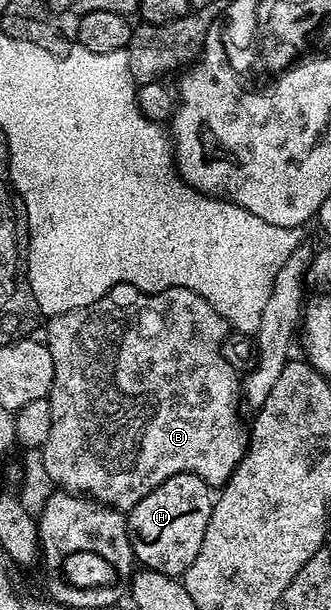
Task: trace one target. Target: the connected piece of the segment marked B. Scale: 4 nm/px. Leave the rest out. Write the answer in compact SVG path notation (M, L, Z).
M120 283L109 290L102 298L95 301L90 308L72 310L48 319L49 338L47 345L51 360L55 364L55 376L49 389L51 408L51 432L47 435L45 445L40 448L43 464L47 467L47 476L51 476L54 487L70 494L79 494L102 502L104 506L113 506L116 510L132 510L147 492L159 488L163 480L171 480L176 474L194 474L202 478L211 488L220 488L235 472L239 460L249 447L247 426L241 423L237 415L238 395L241 392L241 378L236 374L233 362L223 358L222 342L227 338L227 323L215 308L200 294L193 294L185 287L171 287L157 293L142 292L131 283Z

